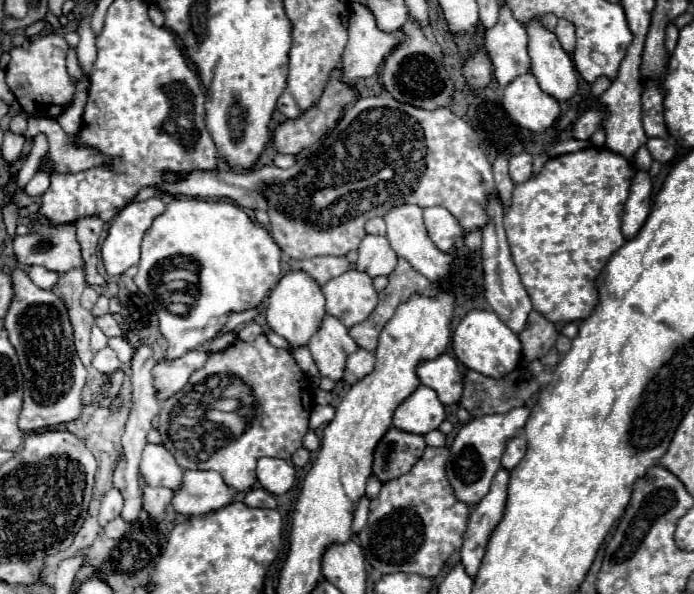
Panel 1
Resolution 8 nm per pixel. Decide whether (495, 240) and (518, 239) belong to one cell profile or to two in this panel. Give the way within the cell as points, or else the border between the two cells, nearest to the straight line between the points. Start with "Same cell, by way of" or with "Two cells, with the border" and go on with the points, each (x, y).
Two cells, with the border (506, 210), (504, 226), (507, 241), (509, 242), (511, 255), (513, 256), (513, 261), (521, 281), (527, 290), (528, 296), (531, 298), (533, 310)

